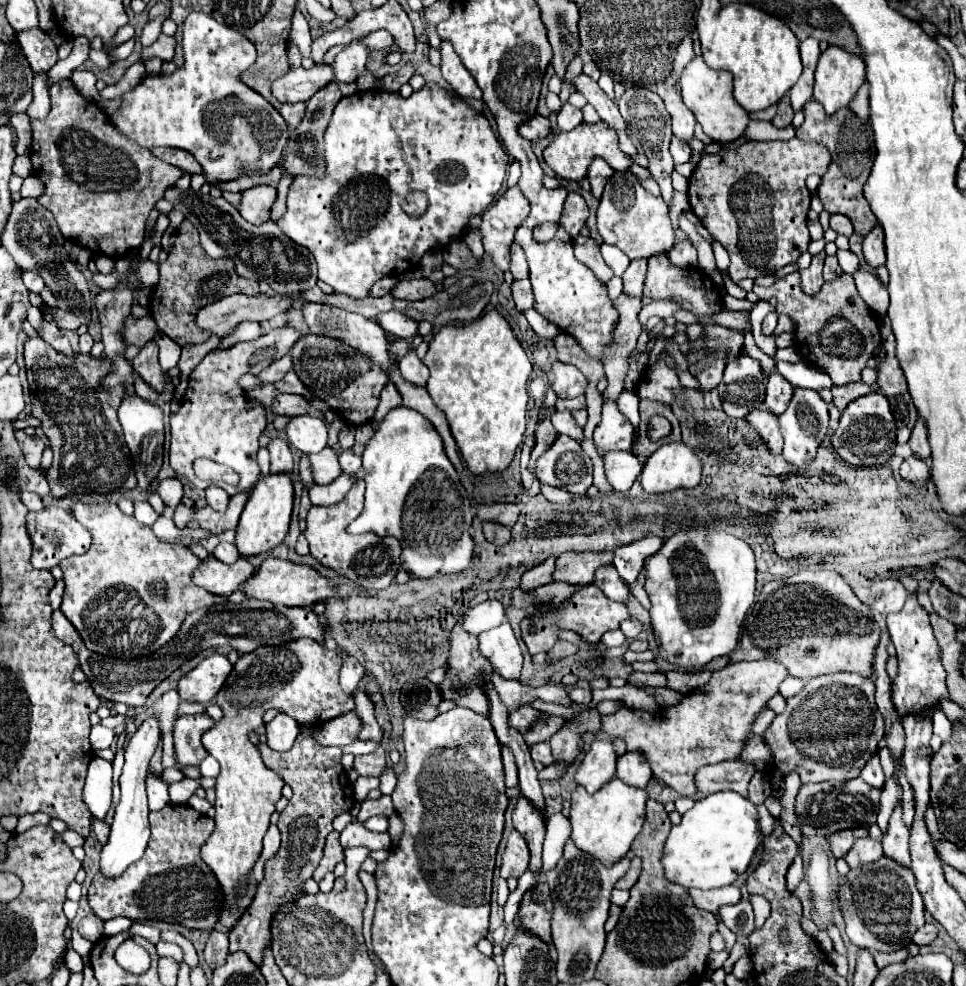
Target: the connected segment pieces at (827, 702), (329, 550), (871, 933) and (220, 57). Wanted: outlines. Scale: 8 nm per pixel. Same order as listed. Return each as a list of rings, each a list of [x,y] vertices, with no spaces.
[[[834,672],[834,674],[826,674],[826,676],[818,676],[814,680],[810,680],[806,684],[806,688],[798,694],[798,696],[792,696],[788,698],[788,706],[786,706],[786,712],[778,714],[772,722],[772,726],[764,732],[764,740],[768,742],[768,746],[772,748],[772,754],[774,754],[774,764],[776,768],[782,772],[782,774],[788,774],[790,770],[796,770],[802,778],[804,784],[808,782],[826,782],[826,780],[852,780],[852,778],[858,778],[860,776],[860,770],[866,766],[866,760],[870,760],[870,756],[874,752],[878,752],[878,742],[880,738],[886,734],[886,728],[884,728],[884,720],[876,708],[876,702],[874,702],[874,682],[868,678],[868,676],[860,676],[856,672]]]
[[[358,478],[342,502],[334,506],[312,506],[306,518],[306,540],[310,544],[310,554],[322,564],[338,570],[340,574],[368,590],[384,590],[392,584],[398,570],[402,568],[400,544],[392,536],[378,536],[374,532],[366,532],[360,536],[348,534],[346,528],[363,510],[364,495],[365,482]]]
[[[884,856],[870,864],[870,868],[854,868],[848,872],[846,878],[838,884],[838,896],[840,896],[840,908],[846,920],[846,934],[862,950],[868,952],[896,952],[900,948],[906,948],[912,942],[912,934],[924,926],[924,902],[916,888],[916,878],[908,868],[898,868],[894,860],[886,860]]]
[[[192,12],[182,26],[182,48],[184,66],[172,76],[146,76],[134,90],[122,96],[120,112],[110,116],[112,124],[122,134],[142,144],[142,148],[152,150],[156,146],[172,146],[188,150],[208,174],[208,182],[234,180],[240,174],[254,170],[266,172],[276,166],[288,138],[288,126],[268,100],[238,80],[238,74],[247,70],[256,60],[254,44],[240,32],[216,22],[212,16]]]

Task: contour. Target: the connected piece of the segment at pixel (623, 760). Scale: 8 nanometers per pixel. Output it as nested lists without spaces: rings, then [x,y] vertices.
[[[634,750],[634,752],[626,752],[618,758],[616,776],[630,786],[646,786],[648,780],[652,778],[652,770],[650,770],[646,756],[642,752]]]

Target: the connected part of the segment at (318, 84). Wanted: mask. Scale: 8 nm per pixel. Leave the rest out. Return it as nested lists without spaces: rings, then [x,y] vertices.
[[[316,64],[310,70],[292,68],[286,76],[272,84],[272,94],[278,102],[308,102],[318,90],[334,80],[334,70],[328,64]]]

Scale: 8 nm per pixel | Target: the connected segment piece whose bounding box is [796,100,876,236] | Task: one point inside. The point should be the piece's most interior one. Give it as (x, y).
(851, 144)

